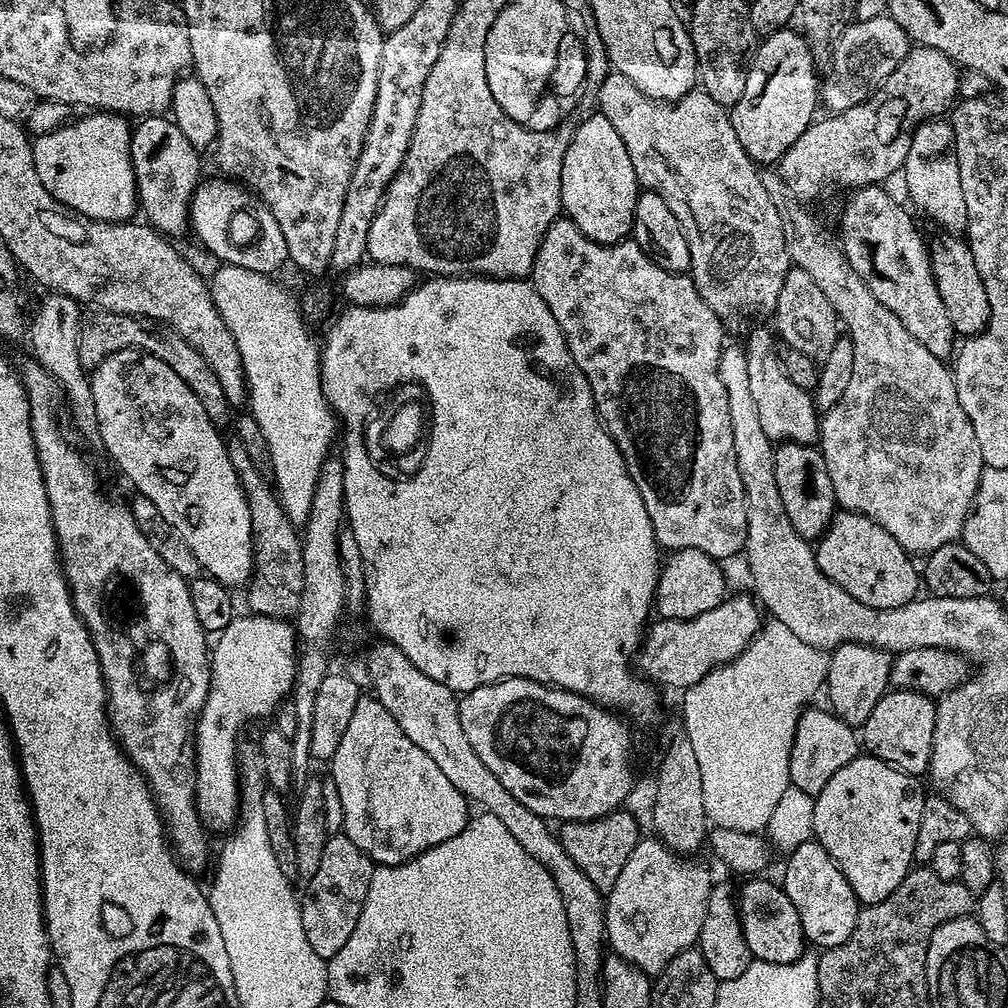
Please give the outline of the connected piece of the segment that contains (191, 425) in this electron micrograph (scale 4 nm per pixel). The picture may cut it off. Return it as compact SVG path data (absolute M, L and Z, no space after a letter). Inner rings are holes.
M124 348L120 352L115 352L113 356L107 356L99 367L91 373L90 379L92 393L94 394L94 410L98 410L98 440L99 443L104 443L105 450L112 455L112 460L120 467L121 474L136 487L135 491L139 495L150 498L150 502L154 502L158 514L162 514L162 518L166 522L170 522L172 529L180 535L182 542L186 542L186 546L190 546L194 558L198 558L201 569L211 579L229 586L235 586L235 584L247 585L253 577L250 506L247 502L247 495L239 484L238 474L231 466L225 437L220 437L221 429L208 417L206 410L202 410L202 402L198 402L198 394L194 394L194 390L190 390L190 386L186 386L186 382L182 382L182 378L178 378L178 374L174 374L174 370L165 360L134 348Z

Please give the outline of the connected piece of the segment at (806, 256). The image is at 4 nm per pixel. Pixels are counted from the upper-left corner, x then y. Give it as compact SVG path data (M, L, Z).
M764 170L761 171L760 177L762 178L762 186L766 186L766 194L770 194L774 206L784 220L784 237L789 258L792 259L795 267L805 268L814 278L814 282L818 282L818 286L822 286L822 294L826 294L830 306L838 314L843 327L844 324L848 327L845 329L847 335L851 336L854 346L854 374L850 374L850 382L846 385L846 391L842 394L842 398L820 417L818 447L820 453L824 455L826 470L830 470L830 482L834 482L837 505L845 512L857 512L878 522L878 526L882 526L882 530L886 530L886 534L890 534L890 538L894 538L894 542L898 542L898 546L902 546L910 554L917 554L916 552L927 554L953 543L964 531L964 523L972 512L972 505L976 503L976 491L986 467L982 458L982 446L978 446L978 437L974 434L974 426L970 426L970 418L966 418L966 410L962 410L962 402L958 402L955 375L950 371L949 365L945 361L934 358L934 354L930 354L930 350L926 350L926 346L922 346L922 342L918 342L918 338L914 338L914 334L910 334L910 330L906 330L906 326L902 326L902 322L898 322L898 317L890 314L890 310L886 310L886 306L882 306L882 302L878 302L878 298L874 298L874 294L870 294L866 282L862 282L862 278L858 274L854 274L854 270L843 251L837 245L835 248L824 237L819 222L804 209L807 207L802 206L801 201L796 199L796 195L789 190L786 182L780 177L779 171Z

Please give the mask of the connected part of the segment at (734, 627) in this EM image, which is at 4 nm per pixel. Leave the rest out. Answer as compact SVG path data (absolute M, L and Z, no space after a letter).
M729 595L721 604L714 606L714 610L698 614L698 618L657 619L657 624L655 621L647 629L638 656L639 667L640 664L644 667L643 675L657 685L683 690L694 686L694 682L702 682L710 670L741 656L762 627L761 605L751 595L748 596Z

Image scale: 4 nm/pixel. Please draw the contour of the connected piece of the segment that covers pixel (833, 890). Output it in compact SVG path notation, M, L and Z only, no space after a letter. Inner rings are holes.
M811 838L787 853L785 860L788 861L782 864L785 870L782 887L790 902L794 902L794 910L798 910L798 922L802 922L805 941L809 945L817 944L820 950L842 946L842 942L854 934L862 907L854 890L850 890L850 882L846 882L834 858L830 858L830 854L826 854L826 850L815 839Z

